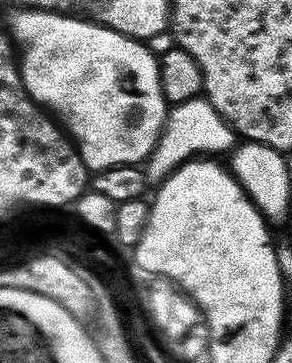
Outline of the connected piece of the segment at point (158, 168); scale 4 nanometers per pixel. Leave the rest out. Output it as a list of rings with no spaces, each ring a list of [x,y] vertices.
[[[199,96],[185,101],[184,104],[173,106],[167,111],[164,131],[148,159],[149,179],[156,180],[155,182],[165,181],[186,161],[199,156],[212,156],[214,152],[227,153],[237,145],[237,142],[238,137],[234,130],[212,108],[205,97]]]

